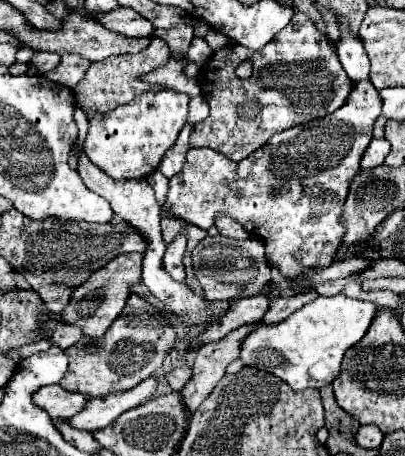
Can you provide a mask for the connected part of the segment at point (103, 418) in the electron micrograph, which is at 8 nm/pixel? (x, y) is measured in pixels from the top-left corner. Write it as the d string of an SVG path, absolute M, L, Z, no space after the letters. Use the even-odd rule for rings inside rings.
M150 376L132 390L88 400L88 404L82 408L82 412L78 412L78 416L72 416L70 420L66 420L66 424L74 426L78 430L96 432L96 430L112 424L122 412L148 400L156 392L156 388L158 388L158 378Z

